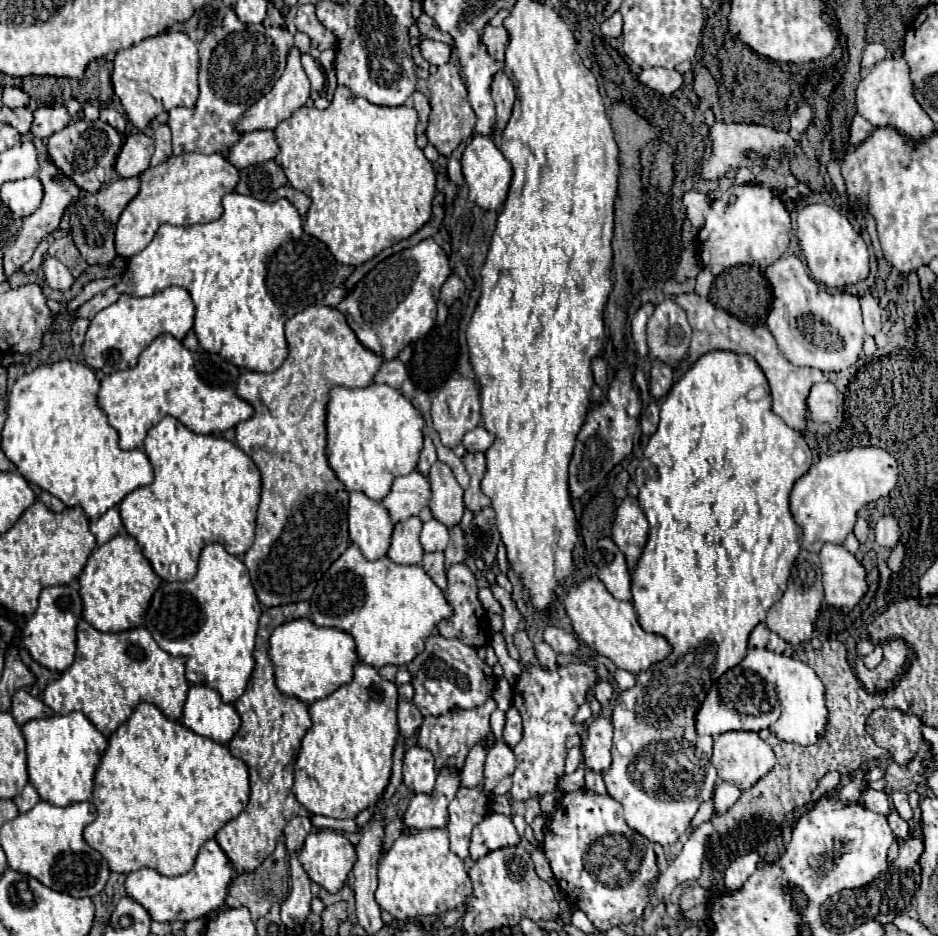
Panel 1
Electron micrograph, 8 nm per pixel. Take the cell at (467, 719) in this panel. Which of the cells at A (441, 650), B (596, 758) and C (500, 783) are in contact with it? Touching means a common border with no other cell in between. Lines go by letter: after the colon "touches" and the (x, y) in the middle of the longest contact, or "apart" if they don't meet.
A: touches (456, 708)
B: apart
C: touches (489, 723)

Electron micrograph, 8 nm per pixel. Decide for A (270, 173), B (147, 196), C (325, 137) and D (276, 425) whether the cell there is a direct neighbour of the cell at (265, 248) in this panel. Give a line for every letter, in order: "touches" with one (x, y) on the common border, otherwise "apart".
A: touches (249, 195)
B: touches (184, 225)
C: touches (320, 241)
D: touches (285, 340)

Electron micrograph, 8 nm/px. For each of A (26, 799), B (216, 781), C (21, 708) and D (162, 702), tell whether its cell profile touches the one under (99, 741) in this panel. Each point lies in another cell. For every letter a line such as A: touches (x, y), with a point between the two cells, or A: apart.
A: touches (35, 790)
B: touches (96, 768)
C: touches (37, 718)
D: touches (88, 721)

